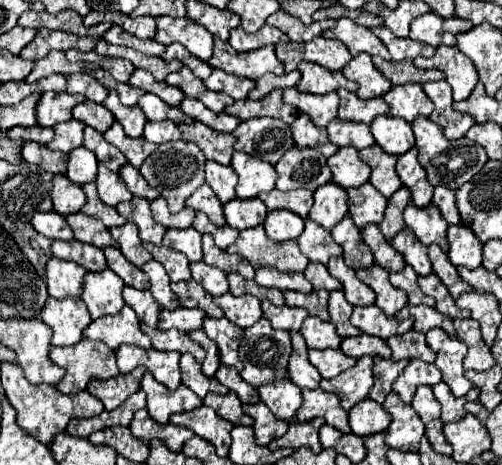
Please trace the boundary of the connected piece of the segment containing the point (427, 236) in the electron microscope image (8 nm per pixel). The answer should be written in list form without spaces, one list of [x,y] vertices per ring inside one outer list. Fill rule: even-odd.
[[[409,204],[405,208],[405,226],[415,232],[415,236],[425,244],[439,244],[443,252],[447,252],[447,228],[449,224],[443,220],[439,208],[435,204],[429,204],[425,208],[415,208]]]

